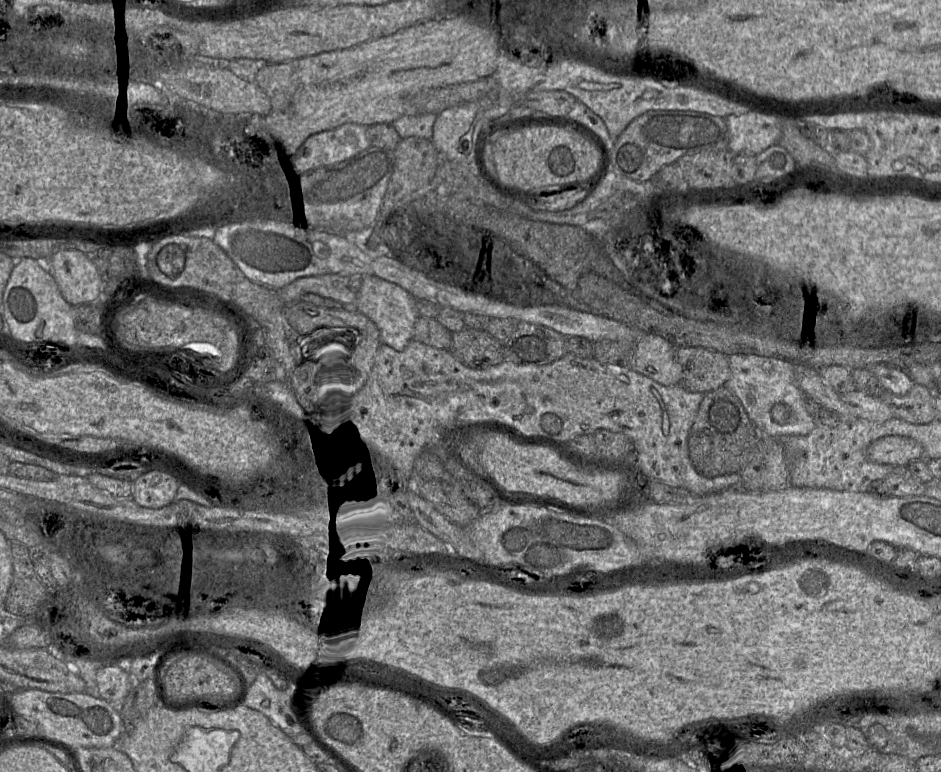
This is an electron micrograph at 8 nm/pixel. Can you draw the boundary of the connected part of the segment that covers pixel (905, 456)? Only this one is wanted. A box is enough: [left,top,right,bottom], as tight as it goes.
[867,436,924,466]

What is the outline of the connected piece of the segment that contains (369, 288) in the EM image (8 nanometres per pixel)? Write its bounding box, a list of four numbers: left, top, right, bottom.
[355,276,419,351]

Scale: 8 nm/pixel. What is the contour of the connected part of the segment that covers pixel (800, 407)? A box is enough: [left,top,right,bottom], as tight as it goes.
[724,355,816,438]

